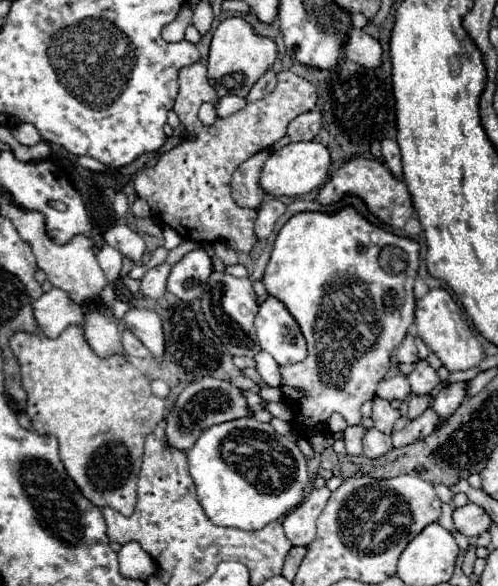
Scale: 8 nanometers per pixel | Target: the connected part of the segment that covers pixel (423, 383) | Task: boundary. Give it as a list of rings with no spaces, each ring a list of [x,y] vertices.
[[[419,361],[407,379],[411,383],[411,393],[415,395],[427,395],[441,383],[437,371],[427,361]]]

